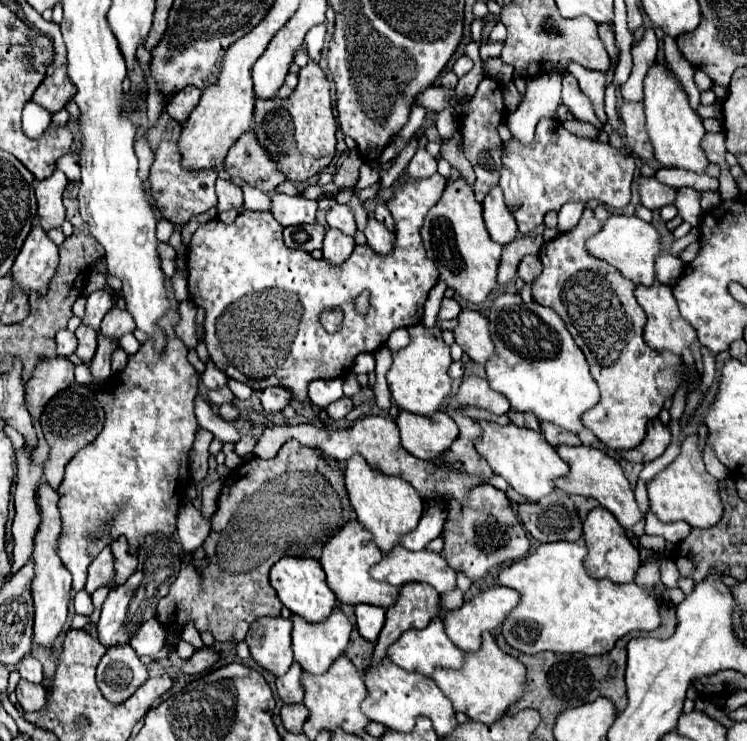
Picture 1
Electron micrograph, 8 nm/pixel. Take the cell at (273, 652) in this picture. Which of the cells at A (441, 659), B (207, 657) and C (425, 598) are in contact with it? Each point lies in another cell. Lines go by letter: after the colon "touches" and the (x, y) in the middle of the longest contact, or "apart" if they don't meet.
A: apart
B: apart
C: apart

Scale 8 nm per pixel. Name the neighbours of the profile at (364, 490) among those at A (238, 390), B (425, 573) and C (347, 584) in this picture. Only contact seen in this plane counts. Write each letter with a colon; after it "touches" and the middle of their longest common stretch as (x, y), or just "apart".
A: apart
B: touches (392, 549)
C: touches (370, 534)

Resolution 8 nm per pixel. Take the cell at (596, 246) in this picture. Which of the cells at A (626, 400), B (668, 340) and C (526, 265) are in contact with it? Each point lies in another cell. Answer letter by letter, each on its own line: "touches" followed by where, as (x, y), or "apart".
A: touches (605, 260)
B: touches (645, 286)
C: apart

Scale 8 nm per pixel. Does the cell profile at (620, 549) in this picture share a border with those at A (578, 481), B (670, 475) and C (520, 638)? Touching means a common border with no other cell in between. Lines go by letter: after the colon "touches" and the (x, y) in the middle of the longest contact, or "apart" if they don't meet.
A: touches (613, 516)
B: apart
C: touches (596, 577)

